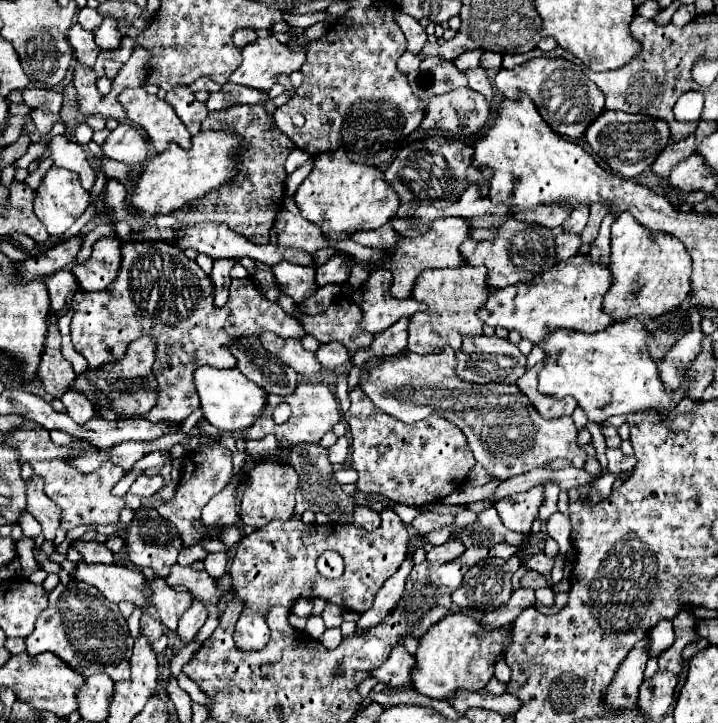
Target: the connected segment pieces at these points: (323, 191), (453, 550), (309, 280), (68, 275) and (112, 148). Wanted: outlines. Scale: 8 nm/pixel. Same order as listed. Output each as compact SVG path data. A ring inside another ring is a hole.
M340 149L314 155L312 171L298 187L294 201L300 215L316 223L330 243L350 239L358 231L382 227L390 221L400 203L396 191L382 179L380 169L352 163Z
M456 539L456 541L448 541L448 543L444 543L444 545L432 547L432 549L428 551L426 559L432 561L432 563L448 563L448 561L460 557L464 551L466 551L464 543L460 543L460 541Z
M284 261L284 263L274 265L272 273L274 273L280 289L284 291L284 295L290 295L294 299L294 303L302 303L318 291L314 267L292 265L292 263Z
M62 269L62 271L56 271L54 275L46 277L46 287L48 287L48 293L50 293L50 307L54 311L60 311L66 303L66 297L72 293L72 291L78 291L78 283L76 283L76 277L72 271L68 269Z
M122 123L104 141L102 155L138 167L148 159L148 141L142 131Z

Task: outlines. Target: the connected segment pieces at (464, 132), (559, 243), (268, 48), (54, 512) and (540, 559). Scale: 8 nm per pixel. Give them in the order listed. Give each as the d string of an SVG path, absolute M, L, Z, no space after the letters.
M460 87L430 99L420 129L444 129L460 139L470 139L490 121L490 103L470 87Z
M562 233L556 237L556 257L560 261L568 261L570 257L578 255L582 241L578 233Z
M274 35L256 39L242 49L242 65L230 75L232 83L248 85L270 91L278 73L298 71L306 59L308 47L302 45L298 51L290 43L278 41Z
M32 475L24 483L26 483L26 501L28 501L26 509L28 509L28 513L32 513L40 521L44 537L48 541L52 541L54 533L60 525L60 509L44 493L44 479L42 477Z
M538 553L538 555L530 557L530 559L526 559L524 563L526 563L528 569L532 569L532 571L536 571L540 575L550 575L550 571L554 567L554 557L548 557L544 553Z

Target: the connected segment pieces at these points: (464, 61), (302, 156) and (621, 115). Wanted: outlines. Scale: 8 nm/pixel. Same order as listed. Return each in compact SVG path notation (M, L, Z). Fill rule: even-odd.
M481 49L465 51L454 61L454 65L459 71L473 69L479 66L480 57L484 52L485 51Z
M294 149L292 151L292 155L286 159L286 173L292 173L292 171L296 171L300 165L304 165L308 159L310 159L312 155L308 153L308 151L304 151L304 149Z
M602 111L596 121L592 121L584 131L586 143L592 151L612 167L614 173L622 177L636 177L644 169L648 169L660 151L670 145L668 139L668 125L662 119L652 119L648 115L630 115L624 111Z

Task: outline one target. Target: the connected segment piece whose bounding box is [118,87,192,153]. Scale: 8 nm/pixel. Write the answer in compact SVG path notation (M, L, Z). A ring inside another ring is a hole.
M128 87L120 93L118 99L124 105L128 119L148 133L154 151L160 153L170 143L178 143L180 147L192 145L192 135L180 117L172 111L170 103L158 99L156 95L150 95L144 87Z

